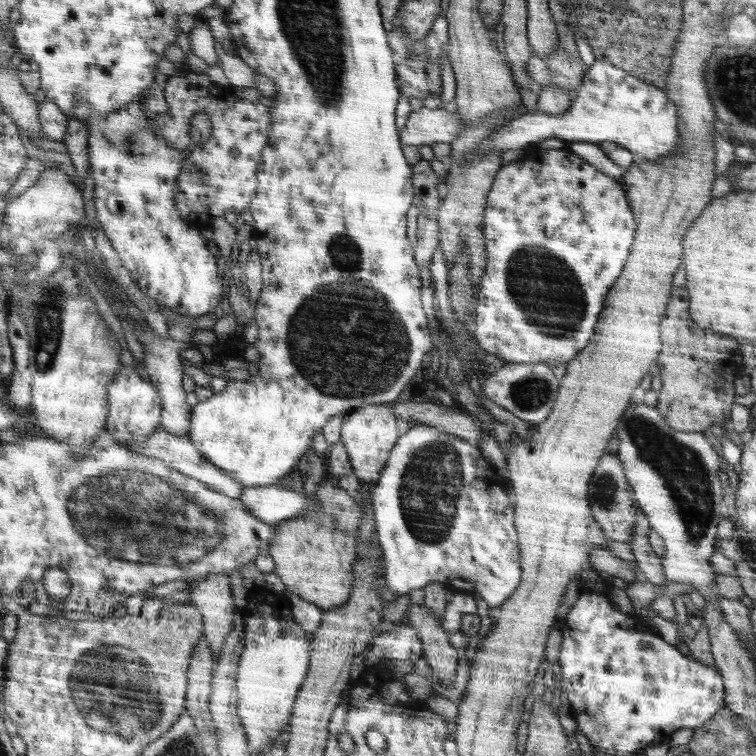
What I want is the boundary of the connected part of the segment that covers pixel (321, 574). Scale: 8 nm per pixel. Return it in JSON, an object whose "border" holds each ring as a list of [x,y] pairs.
{"border":[[[329,481],[322,483],[321,488],[313,494],[313,500],[317,502],[317,508],[319,508],[317,511],[308,511],[305,515],[300,515],[299,517],[294,517],[277,523],[276,536],[274,536],[274,542],[272,542],[272,546],[268,548],[268,551],[270,556],[272,556],[272,560],[275,562],[274,573],[276,573],[280,577],[280,580],[285,584],[286,589],[288,590],[287,593],[297,594],[300,598],[303,598],[326,611],[345,605],[349,601],[349,597],[352,596],[353,581],[355,580],[355,576],[353,575],[353,565],[356,564],[359,559],[361,550],[357,536],[359,535],[358,532],[361,526],[361,521],[364,520],[365,509],[361,502],[353,495],[350,495],[345,488]]]}

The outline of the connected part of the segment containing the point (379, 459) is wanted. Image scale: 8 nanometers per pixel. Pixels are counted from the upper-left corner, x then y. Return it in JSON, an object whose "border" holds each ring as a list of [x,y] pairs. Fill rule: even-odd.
{"border":[[[370,404],[362,408],[354,409],[344,415],[341,428],[341,442],[348,453],[353,473],[358,480],[374,482],[381,477],[381,470],[388,464],[392,456],[392,446],[398,438],[398,426],[396,426],[396,413],[392,404]]]}

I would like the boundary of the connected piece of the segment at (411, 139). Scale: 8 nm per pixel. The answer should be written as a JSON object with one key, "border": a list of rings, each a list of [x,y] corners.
{"border":[[[422,107],[420,111],[410,113],[401,132],[401,141],[403,145],[417,147],[434,142],[450,144],[467,126],[467,122],[460,120],[458,113]]]}

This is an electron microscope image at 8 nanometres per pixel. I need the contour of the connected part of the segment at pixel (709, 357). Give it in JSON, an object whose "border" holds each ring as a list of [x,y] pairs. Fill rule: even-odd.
{"border":[[[674,288],[666,318],[661,322],[661,357],[657,360],[662,387],[658,391],[657,409],[665,421],[679,431],[709,431],[712,424],[721,427],[731,420],[734,380],[743,370],[740,346],[728,335],[704,330],[688,314],[688,292]]]}

